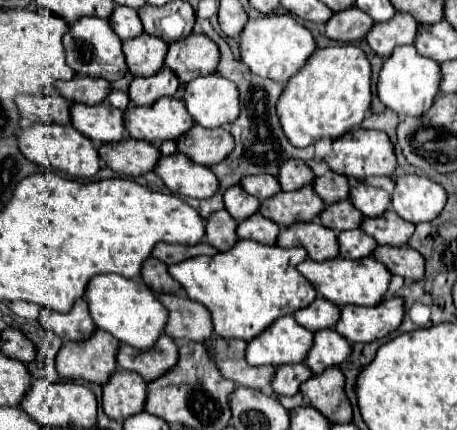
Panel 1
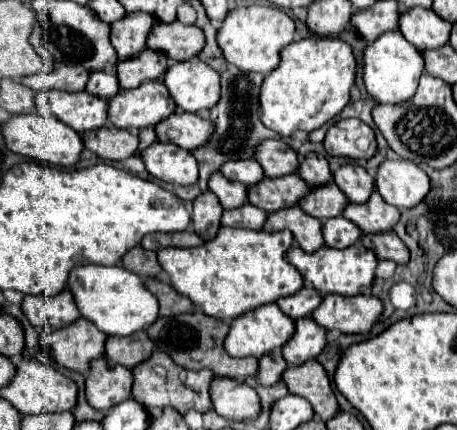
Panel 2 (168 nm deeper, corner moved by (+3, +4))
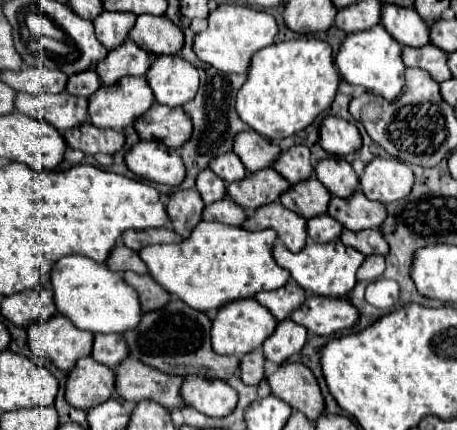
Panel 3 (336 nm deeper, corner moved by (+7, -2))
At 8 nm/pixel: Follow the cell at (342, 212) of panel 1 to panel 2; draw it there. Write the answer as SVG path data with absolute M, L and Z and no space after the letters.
M327 182L323 186L311 188L311 192L299 200L299 206L309 216L327 220L333 216L341 216L343 208L347 206L347 198L333 182Z

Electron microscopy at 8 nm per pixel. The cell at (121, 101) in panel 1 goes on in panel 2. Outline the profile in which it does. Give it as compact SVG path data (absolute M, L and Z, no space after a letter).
M91 72L89 82L85 86L85 92L101 96L103 100L109 100L111 96L115 96L119 92L119 82L109 72Z

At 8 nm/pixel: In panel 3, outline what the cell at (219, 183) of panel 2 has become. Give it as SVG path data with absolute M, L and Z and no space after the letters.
M209 168L199 172L195 188L199 190L199 194L201 194L201 198L203 198L205 204L213 204L213 202L217 202L221 198L227 198L227 194L225 194L227 184L219 176L215 176Z

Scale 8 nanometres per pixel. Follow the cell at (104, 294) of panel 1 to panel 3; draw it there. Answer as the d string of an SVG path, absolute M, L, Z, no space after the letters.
M65 256L65 258L61 258L61 260L53 266L53 270L51 270L51 286L53 286L57 310L59 310L61 314L65 314L65 316L67 316L77 328L81 328L81 330L89 330L89 332L93 332L93 334L123 334L125 330L133 330L133 326L137 326L137 322L141 322L143 310L141 310L141 302L139 302L139 298L137 298L137 290L133 290L133 288L123 280L123 274L109 270L105 264L97 264L97 262L93 262L91 258L85 258L85 256Z

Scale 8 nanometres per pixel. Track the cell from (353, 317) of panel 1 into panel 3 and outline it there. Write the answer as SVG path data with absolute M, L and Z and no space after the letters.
M309 296L301 308L291 314L291 320L319 336L331 336L339 330L353 328L359 322L359 310L343 298Z

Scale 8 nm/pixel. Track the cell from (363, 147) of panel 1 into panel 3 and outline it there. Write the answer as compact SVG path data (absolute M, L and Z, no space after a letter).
M329 116L321 124L319 144L329 156L347 156L361 148L361 134L355 124Z

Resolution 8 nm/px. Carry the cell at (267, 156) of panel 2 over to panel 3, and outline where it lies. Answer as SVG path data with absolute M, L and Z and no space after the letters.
M251 130L237 134L233 152L241 158L241 162L249 172L257 172L257 170L273 168L273 162L277 162L283 150Z

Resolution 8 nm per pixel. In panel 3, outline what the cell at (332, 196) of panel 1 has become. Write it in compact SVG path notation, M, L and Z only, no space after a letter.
M293 146L281 154L281 158L273 166L283 178L291 184L305 182L313 174L313 160L307 146Z

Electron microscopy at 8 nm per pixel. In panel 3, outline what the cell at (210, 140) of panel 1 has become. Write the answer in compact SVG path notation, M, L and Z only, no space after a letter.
M155 104L149 114L135 122L135 130L141 140L155 138L173 150L189 142L189 134L193 134L191 126L193 122L183 108L169 108L161 104Z

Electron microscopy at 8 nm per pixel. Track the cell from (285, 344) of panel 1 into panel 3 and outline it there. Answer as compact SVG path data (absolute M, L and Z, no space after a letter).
M255 298L231 302L221 312L217 312L217 316L213 318L213 328L211 328L213 350L217 354L233 354L233 356L241 358L253 350L259 350L263 346L265 338L269 338L269 334L273 334L275 326L277 326L277 320L273 318L273 314L265 306L261 306Z

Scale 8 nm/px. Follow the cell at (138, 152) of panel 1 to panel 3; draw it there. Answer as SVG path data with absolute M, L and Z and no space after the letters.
M93 124L73 128L65 134L65 140L71 148L85 154L115 154L125 146L125 134L117 130L101 130Z

